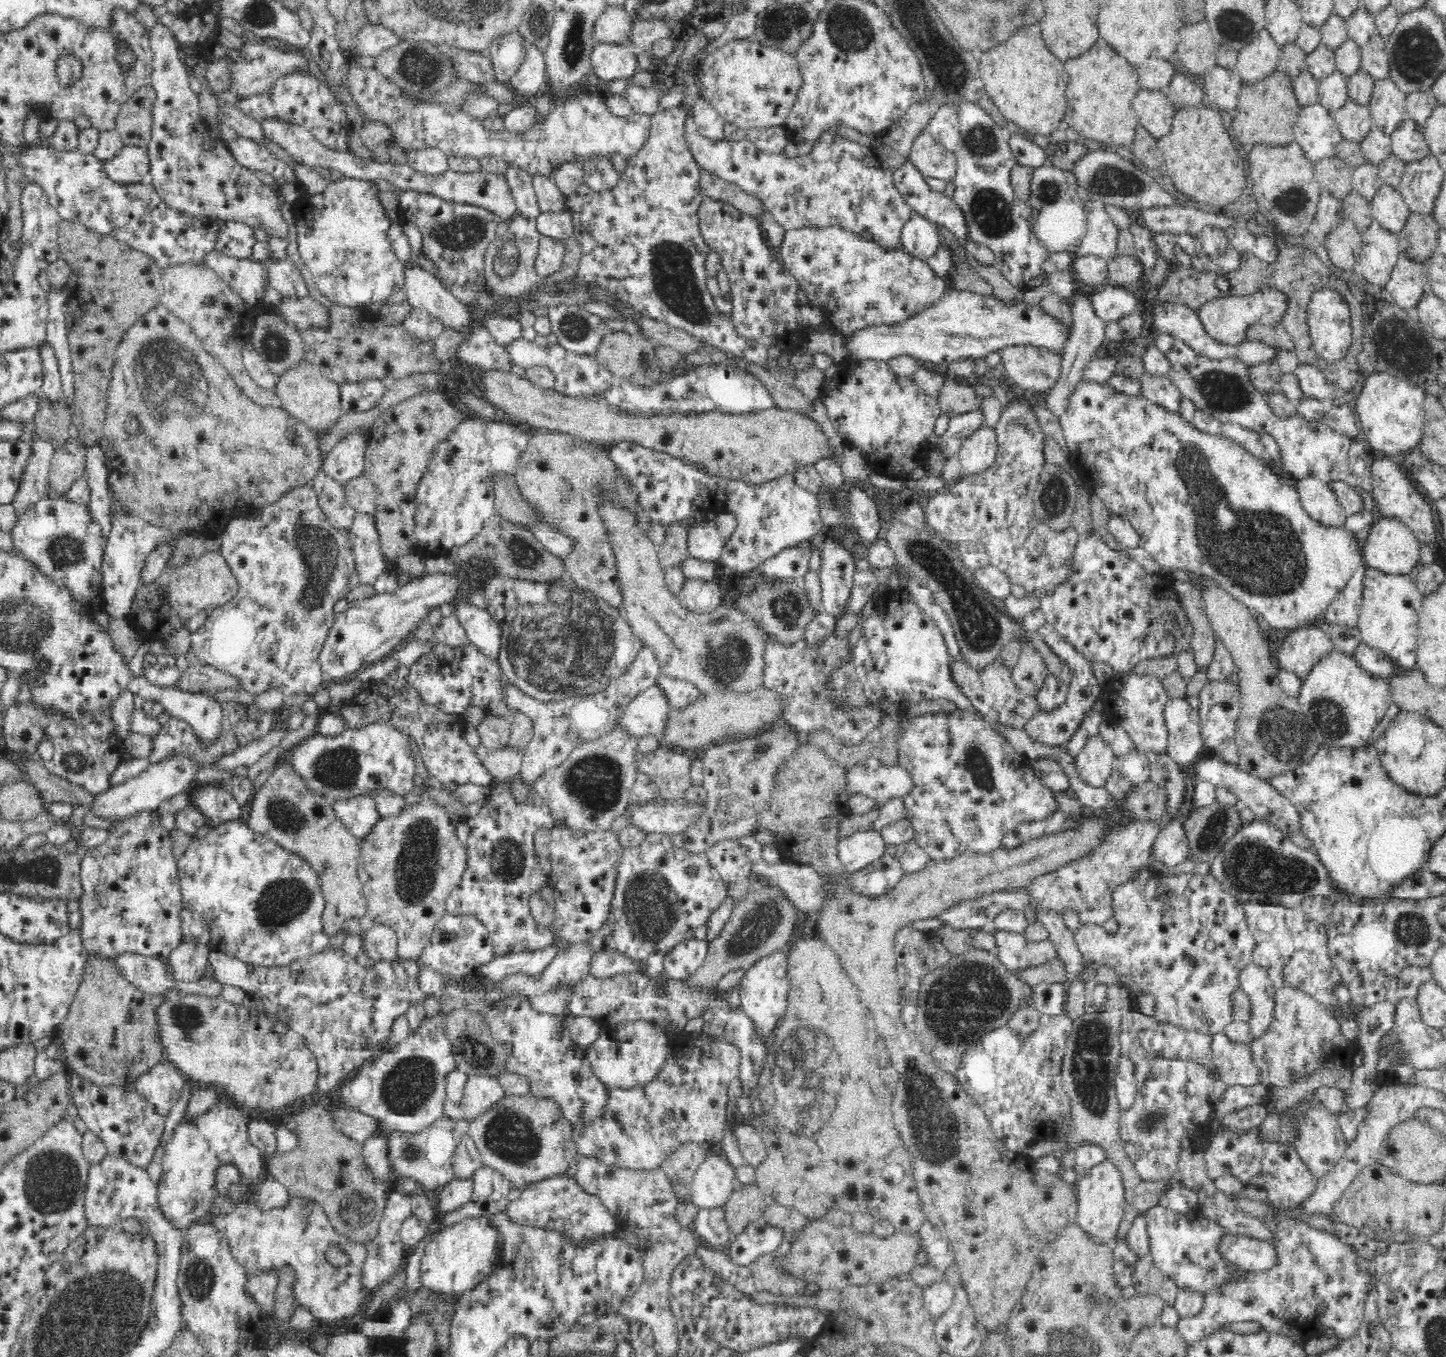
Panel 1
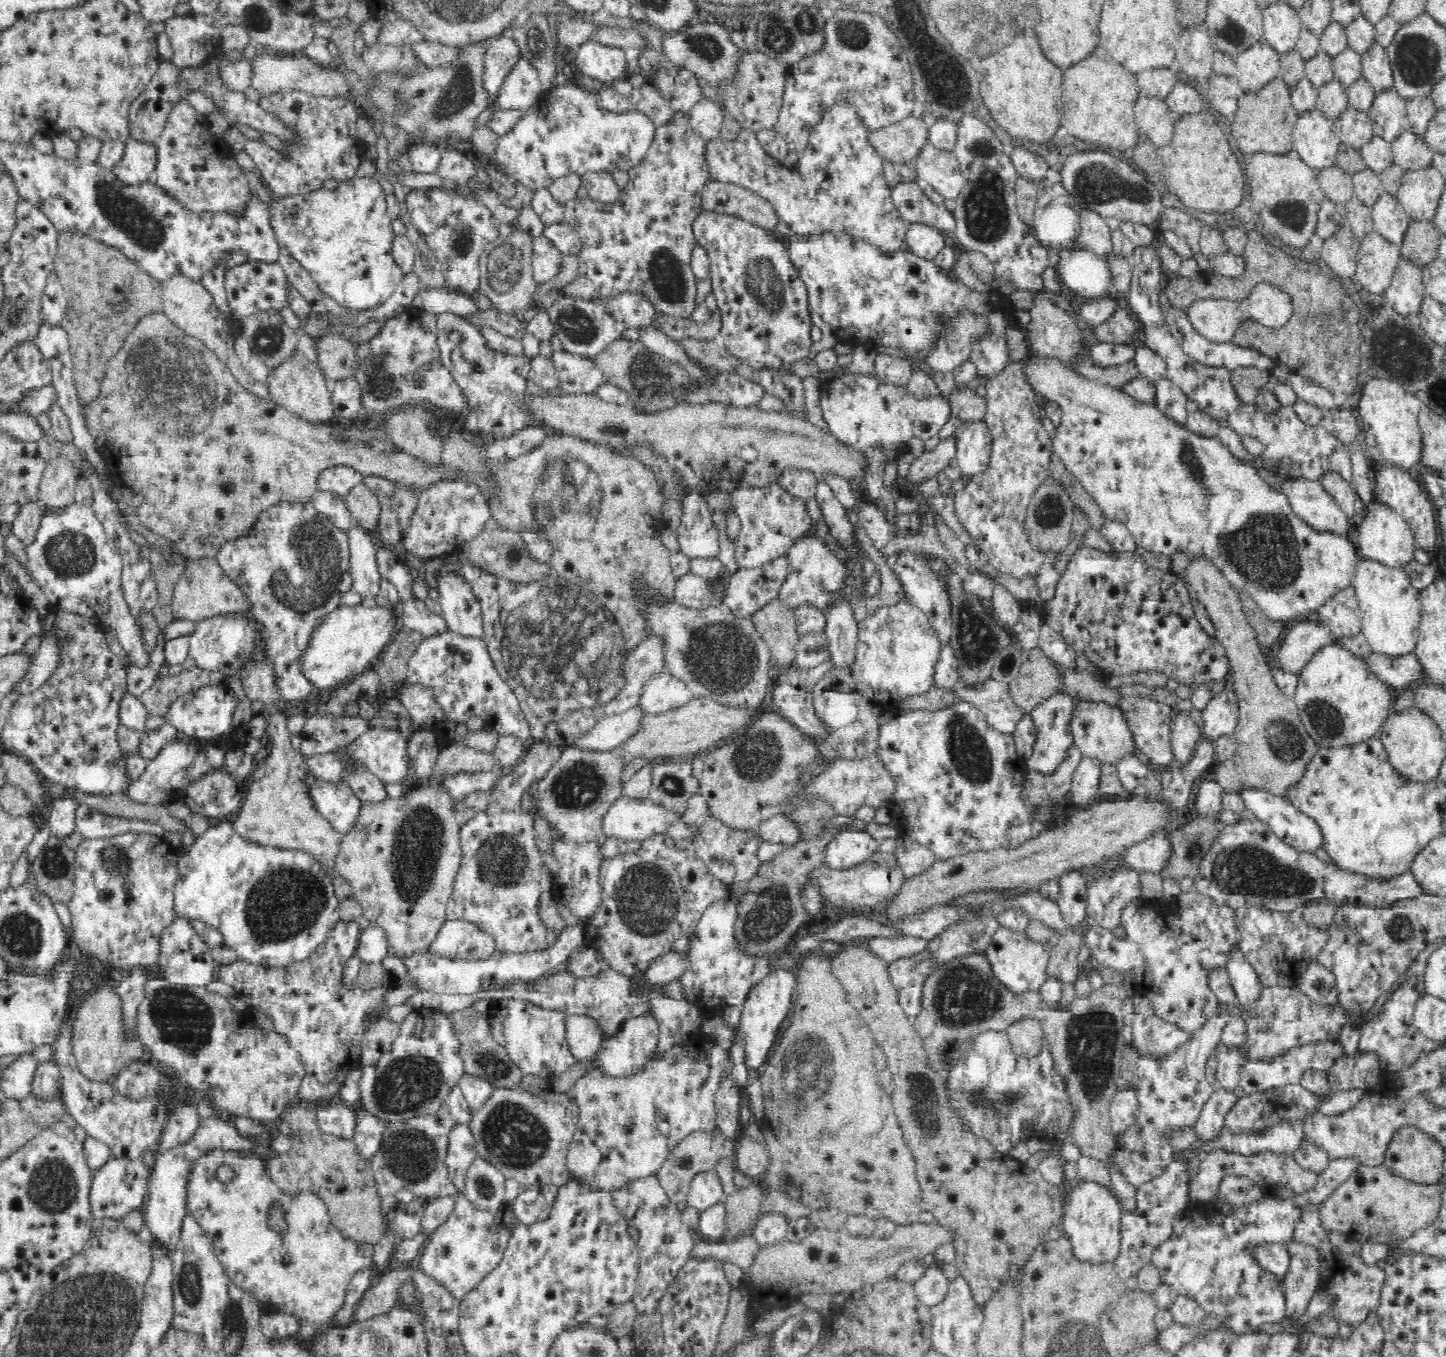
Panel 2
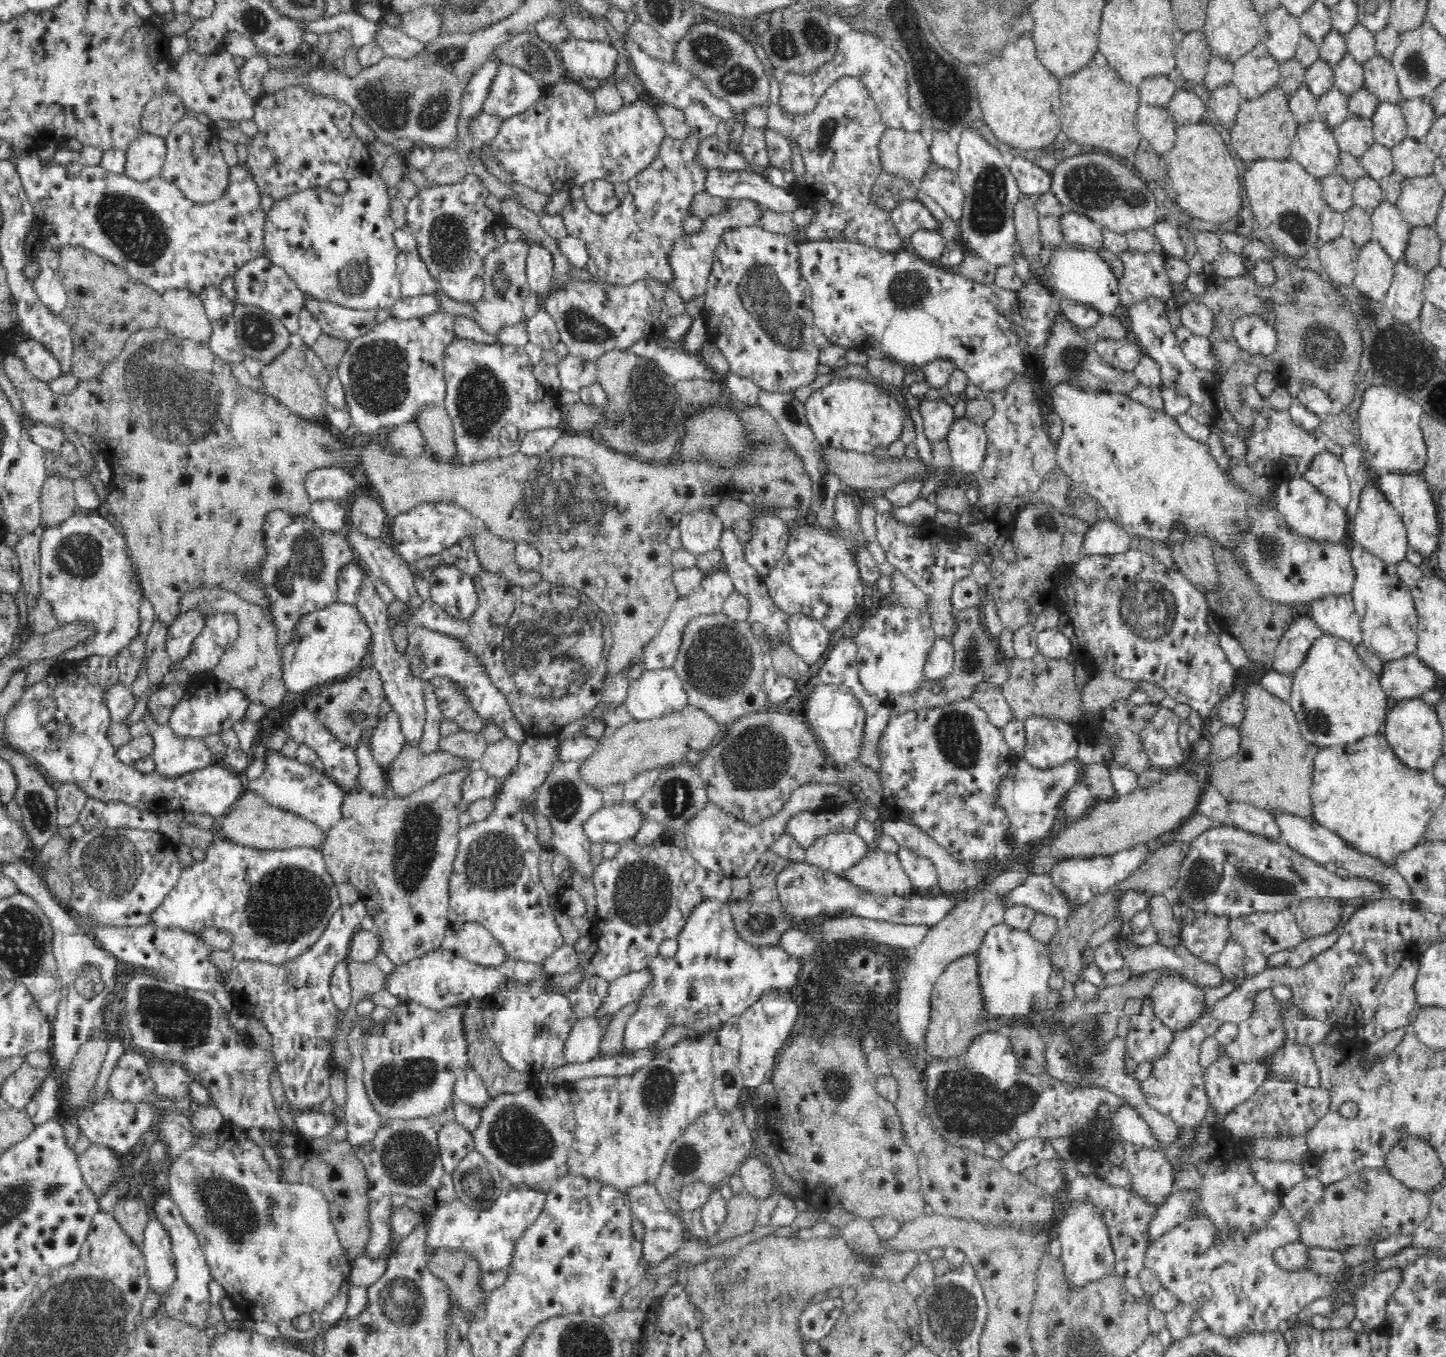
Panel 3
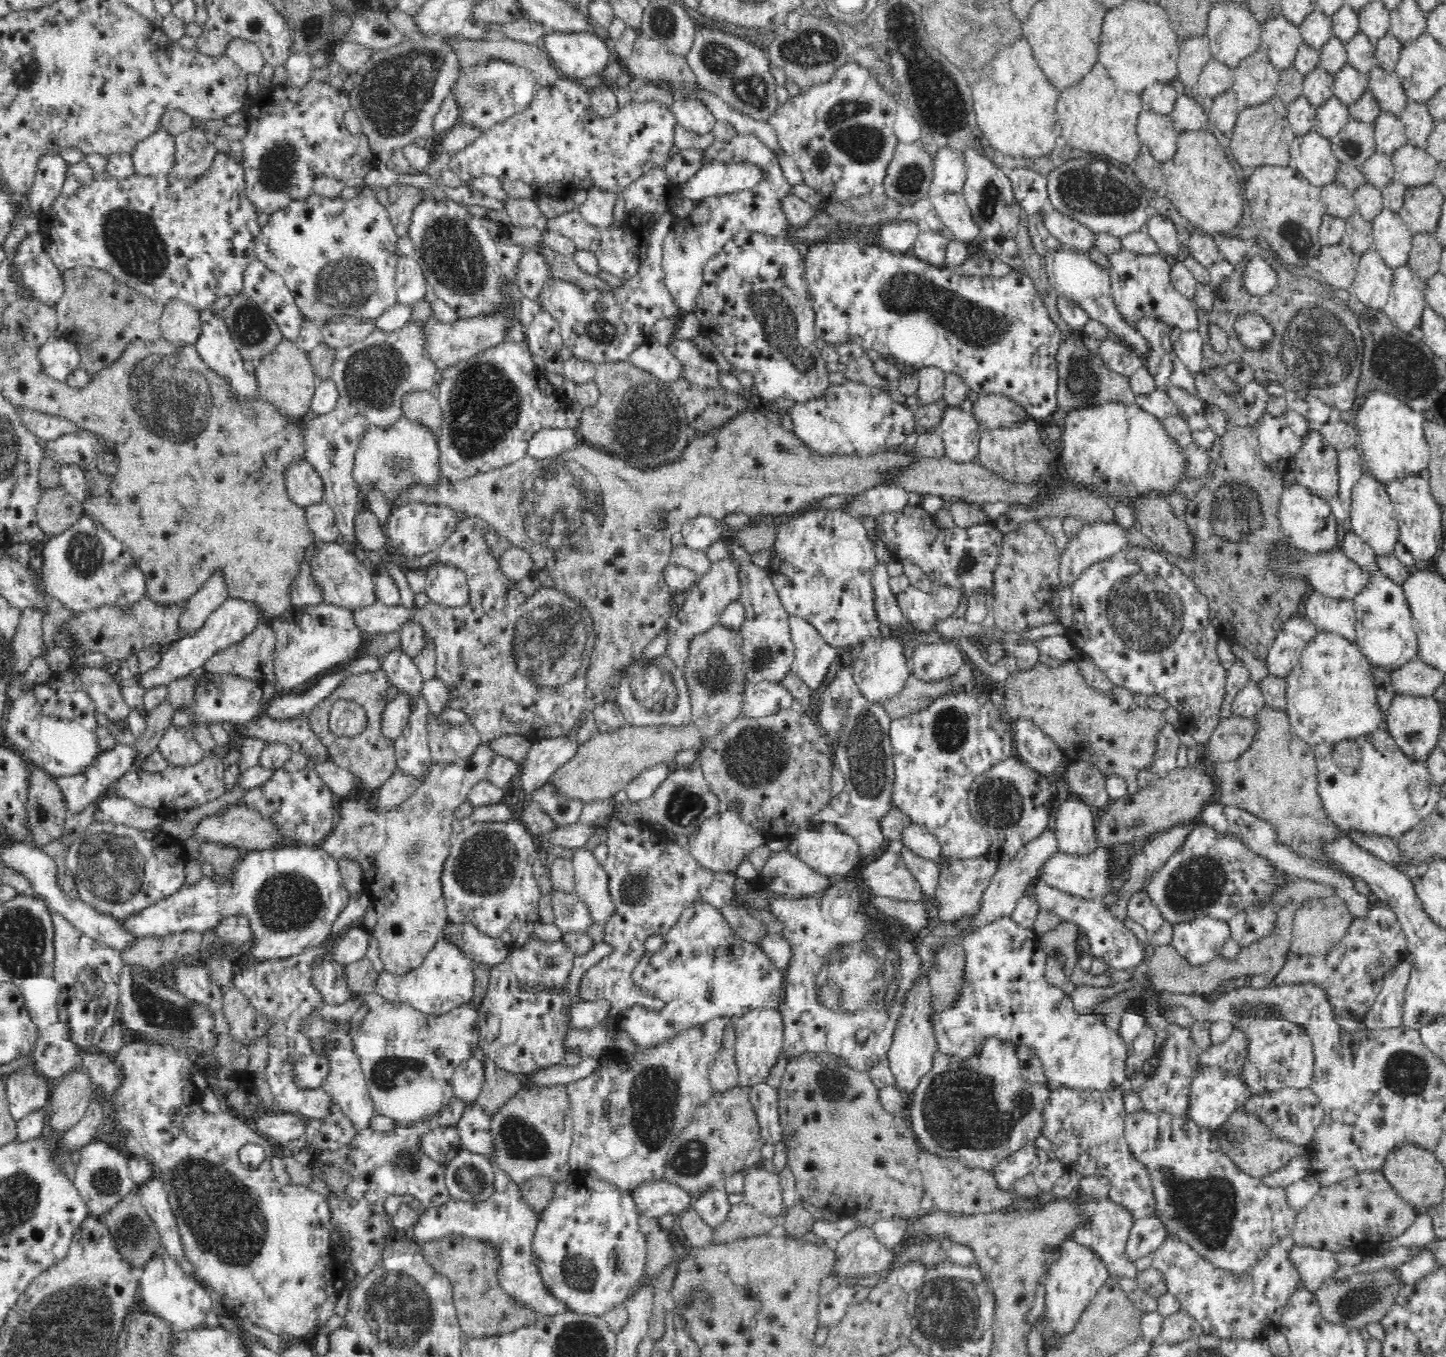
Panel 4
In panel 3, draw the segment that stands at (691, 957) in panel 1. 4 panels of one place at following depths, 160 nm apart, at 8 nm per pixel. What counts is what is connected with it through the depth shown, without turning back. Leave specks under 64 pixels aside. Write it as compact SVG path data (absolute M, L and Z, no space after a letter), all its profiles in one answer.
M644 967L611 980L608 996L604 998L605 1004L602 1006L601 1014L596 1016L596 1020L600 1020L602 1016L614 1016L624 1006L639 1002L644 990L652 982L654 982L652 967Z

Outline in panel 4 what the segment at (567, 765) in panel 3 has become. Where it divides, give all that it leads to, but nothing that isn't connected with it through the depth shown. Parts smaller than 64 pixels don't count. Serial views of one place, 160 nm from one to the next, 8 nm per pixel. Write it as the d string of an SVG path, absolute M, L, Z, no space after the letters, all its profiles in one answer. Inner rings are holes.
M551 778L531 793L532 802L549 815L558 827L565 827L578 822L584 801L569 797ZM591 846L573 848L571 861L575 874L575 892L589 908L593 922L604 924L614 912L607 872L598 862Z

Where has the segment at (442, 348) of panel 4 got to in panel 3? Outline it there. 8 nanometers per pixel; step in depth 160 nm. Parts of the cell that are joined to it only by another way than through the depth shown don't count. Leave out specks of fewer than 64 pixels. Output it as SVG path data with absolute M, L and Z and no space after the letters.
M525 238L514 242L501 242L483 260L483 295L475 304L475 310L471 314L473 320L480 323L480 327L486 329L489 334L497 334L504 326L524 322L522 312L526 298L531 290L526 276L526 262L529 252L529 242Z

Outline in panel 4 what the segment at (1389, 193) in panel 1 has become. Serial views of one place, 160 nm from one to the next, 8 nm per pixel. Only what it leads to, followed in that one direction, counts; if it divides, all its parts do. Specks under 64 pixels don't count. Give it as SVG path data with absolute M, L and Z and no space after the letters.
M1384 206L1373 218L1371 223L1373 247L1381 254L1386 265L1393 269L1406 265L1411 249L1411 240L1413 239L1414 234L1408 228L1408 225L1402 220L1398 211Z

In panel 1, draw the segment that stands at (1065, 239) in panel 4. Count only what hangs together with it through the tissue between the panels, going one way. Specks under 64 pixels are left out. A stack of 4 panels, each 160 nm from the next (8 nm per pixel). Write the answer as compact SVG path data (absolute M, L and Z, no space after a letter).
M1092 209L1087 213L1087 229L1073 255L1096 255L1107 262L1116 256L1118 226L1106 210Z

